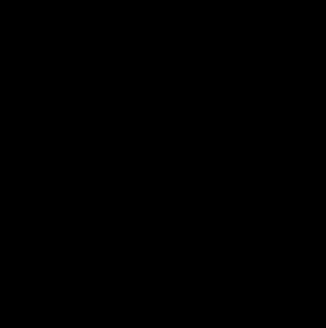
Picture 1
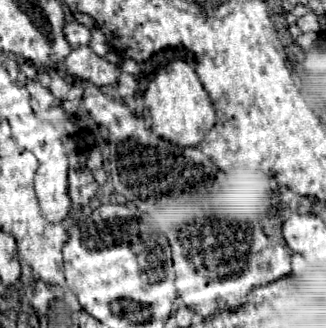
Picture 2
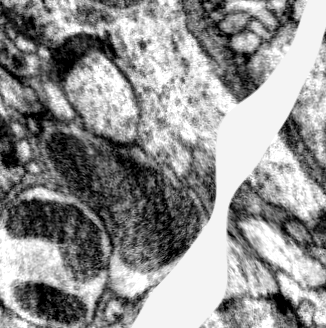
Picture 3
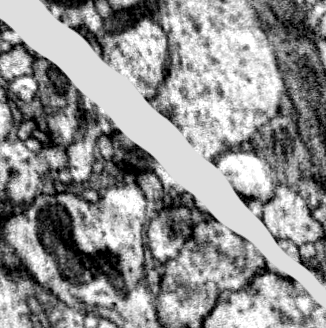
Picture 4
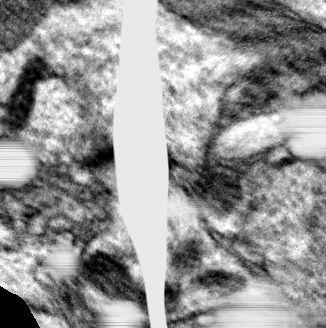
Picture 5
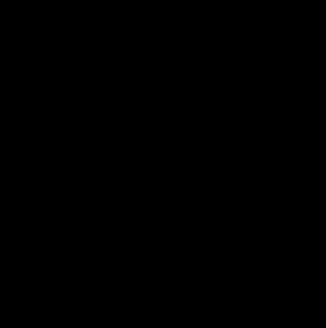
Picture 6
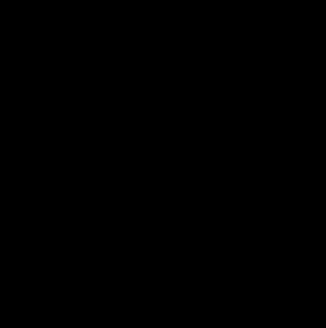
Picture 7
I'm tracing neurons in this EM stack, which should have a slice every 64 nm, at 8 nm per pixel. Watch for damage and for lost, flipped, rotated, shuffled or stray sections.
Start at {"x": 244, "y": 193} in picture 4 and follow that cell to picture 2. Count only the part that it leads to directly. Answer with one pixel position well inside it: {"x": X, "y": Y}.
{"x": 306, "y": 234}

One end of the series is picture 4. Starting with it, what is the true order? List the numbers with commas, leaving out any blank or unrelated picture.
4, 5, 3, 2

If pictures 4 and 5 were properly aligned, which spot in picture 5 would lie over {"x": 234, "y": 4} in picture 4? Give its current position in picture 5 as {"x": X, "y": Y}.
{"x": 104, "y": 2}

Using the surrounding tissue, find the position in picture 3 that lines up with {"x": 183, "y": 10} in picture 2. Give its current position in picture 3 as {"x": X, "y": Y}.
{"x": 95, "y": 1}

